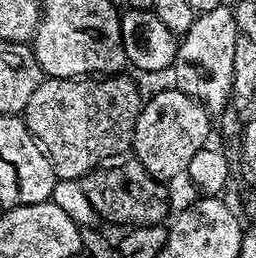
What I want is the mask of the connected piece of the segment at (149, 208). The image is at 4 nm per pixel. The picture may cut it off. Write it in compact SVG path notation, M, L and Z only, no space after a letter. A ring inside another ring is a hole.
M126 161L103 165L89 171L80 180L84 194L87 195L92 209L96 209L99 220L106 222L107 219L110 223L126 223L122 225L130 227L162 223L165 215L171 214L170 195L166 192L167 184L161 179L152 177L152 173L148 173L148 169L144 169L144 165L136 161L122 162Z

